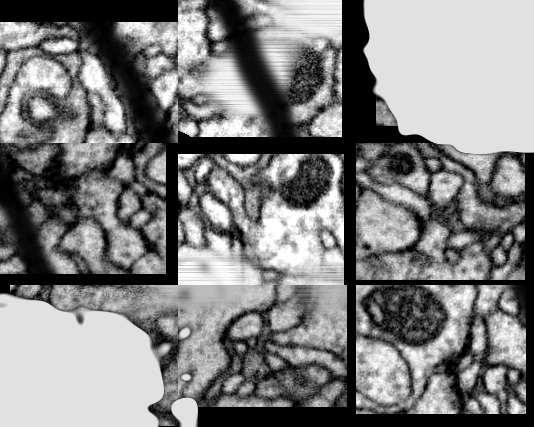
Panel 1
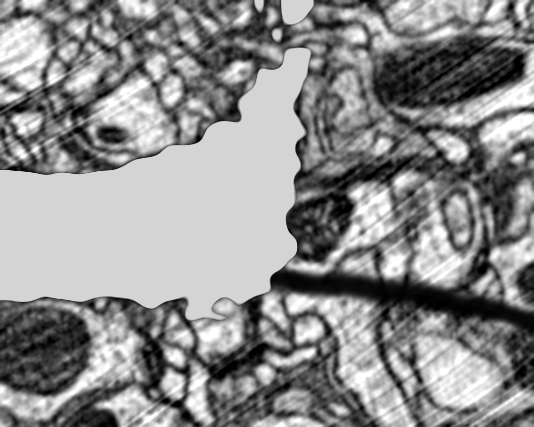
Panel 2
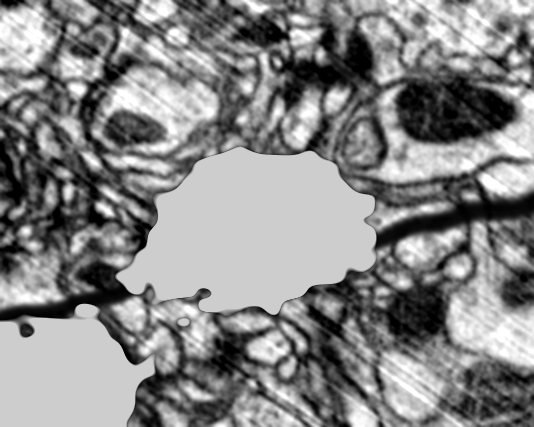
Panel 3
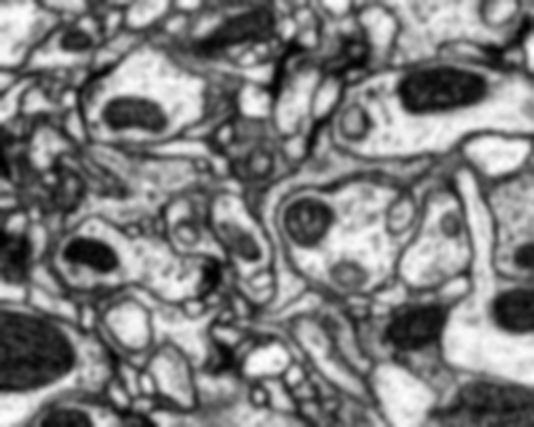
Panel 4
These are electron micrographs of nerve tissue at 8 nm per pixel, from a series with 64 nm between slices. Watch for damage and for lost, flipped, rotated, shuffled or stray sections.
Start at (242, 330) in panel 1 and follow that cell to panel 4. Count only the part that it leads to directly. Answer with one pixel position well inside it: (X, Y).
(271, 361)

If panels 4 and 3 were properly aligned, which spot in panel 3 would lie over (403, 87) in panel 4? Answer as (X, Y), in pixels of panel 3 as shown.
(408, 107)

